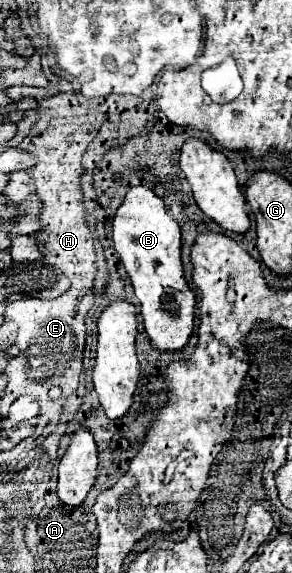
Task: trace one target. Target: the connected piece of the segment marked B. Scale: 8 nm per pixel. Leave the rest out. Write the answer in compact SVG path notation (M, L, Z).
M139 185L127 193L123 205L115 213L113 241L141 303L141 315L151 345L157 351L181 351L193 333L195 293L187 285L183 273L179 223L167 215L163 199Z

